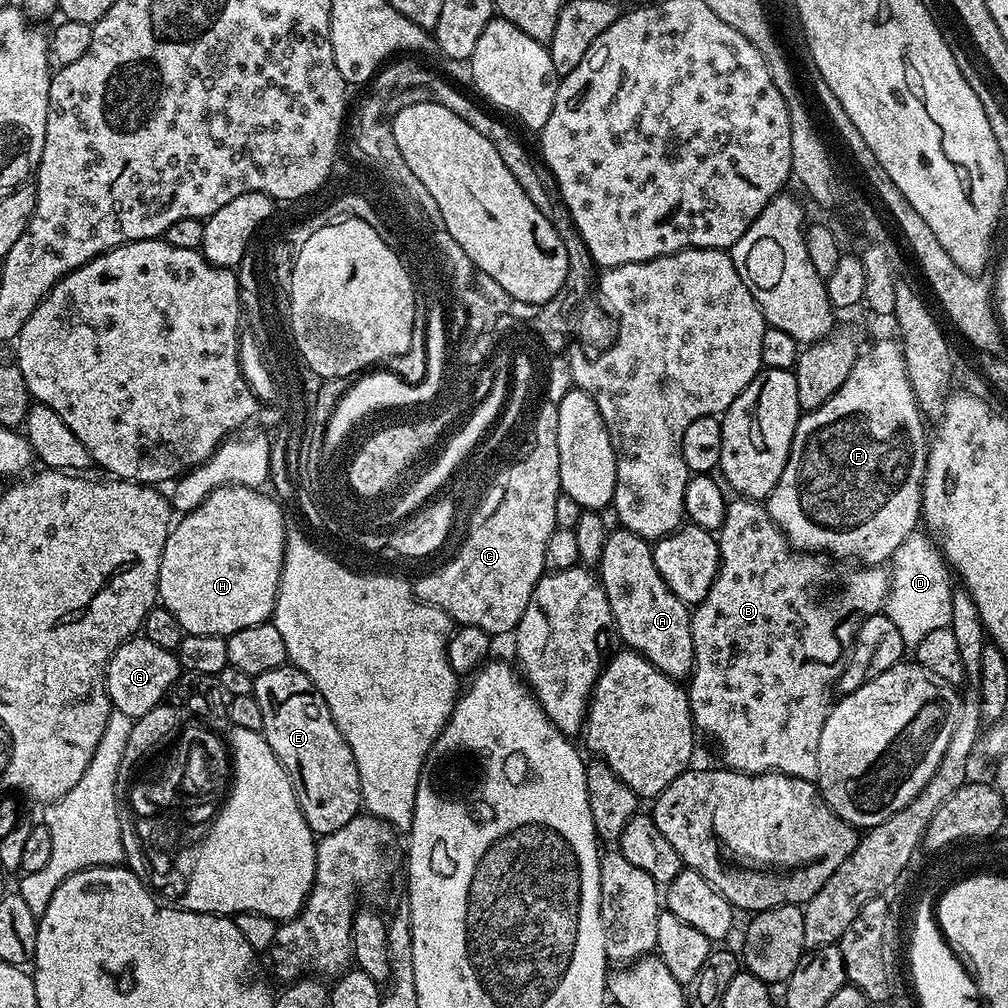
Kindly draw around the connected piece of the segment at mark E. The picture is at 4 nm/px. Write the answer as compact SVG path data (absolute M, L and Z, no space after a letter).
M285 666L255 677L252 695L262 706L264 740L286 770L310 830L317 837L342 830L362 812L358 766L342 730L338 730L322 694L318 694L318 686L302 670Z

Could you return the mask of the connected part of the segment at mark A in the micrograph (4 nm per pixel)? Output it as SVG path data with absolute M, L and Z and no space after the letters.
M619 526L613 527L602 546L602 554L598 565L598 579L604 585L604 593L612 611L612 624L616 632L625 640L627 647L640 656L644 656L662 674L680 682L692 675L694 662L694 642L692 641L692 613L689 605L680 601L666 586L662 574L658 574L658 566L654 566L652 544L638 534Z

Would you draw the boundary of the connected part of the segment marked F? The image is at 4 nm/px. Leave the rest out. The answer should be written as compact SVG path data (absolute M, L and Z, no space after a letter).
M895 339L880 340L869 352L861 351L850 378L822 406L801 415L786 470L782 470L782 478L778 478L766 501L770 518L784 531L788 543L802 552L831 554L864 566L891 561L902 540L917 531L922 520L920 503L930 443L924 426L926 419L911 389L901 345Z

